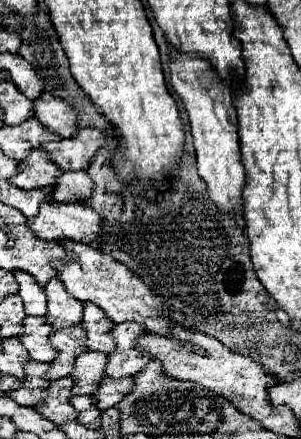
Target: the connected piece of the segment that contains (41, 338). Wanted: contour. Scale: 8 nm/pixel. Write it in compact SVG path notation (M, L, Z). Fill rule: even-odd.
M27 315L23 319L23 335L19 335L19 343L27 349L29 357L35 361L49 363L55 357L55 351L51 351L47 343L47 335L53 331L49 323L45 323L43 317L31 317Z

